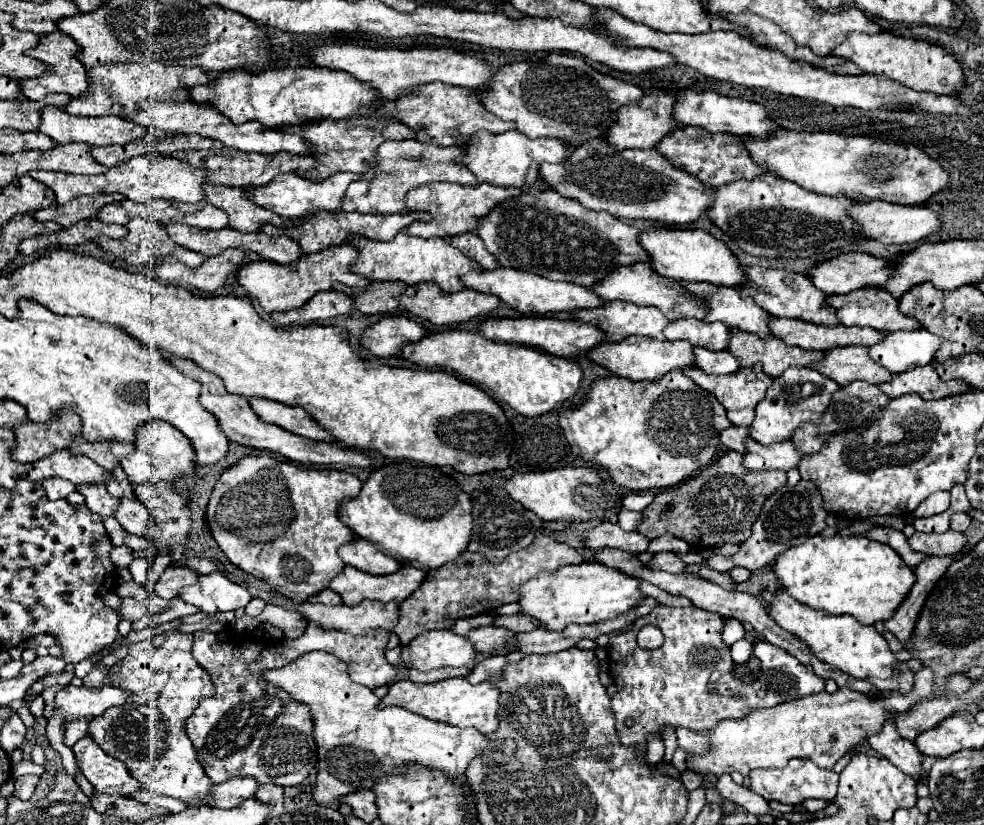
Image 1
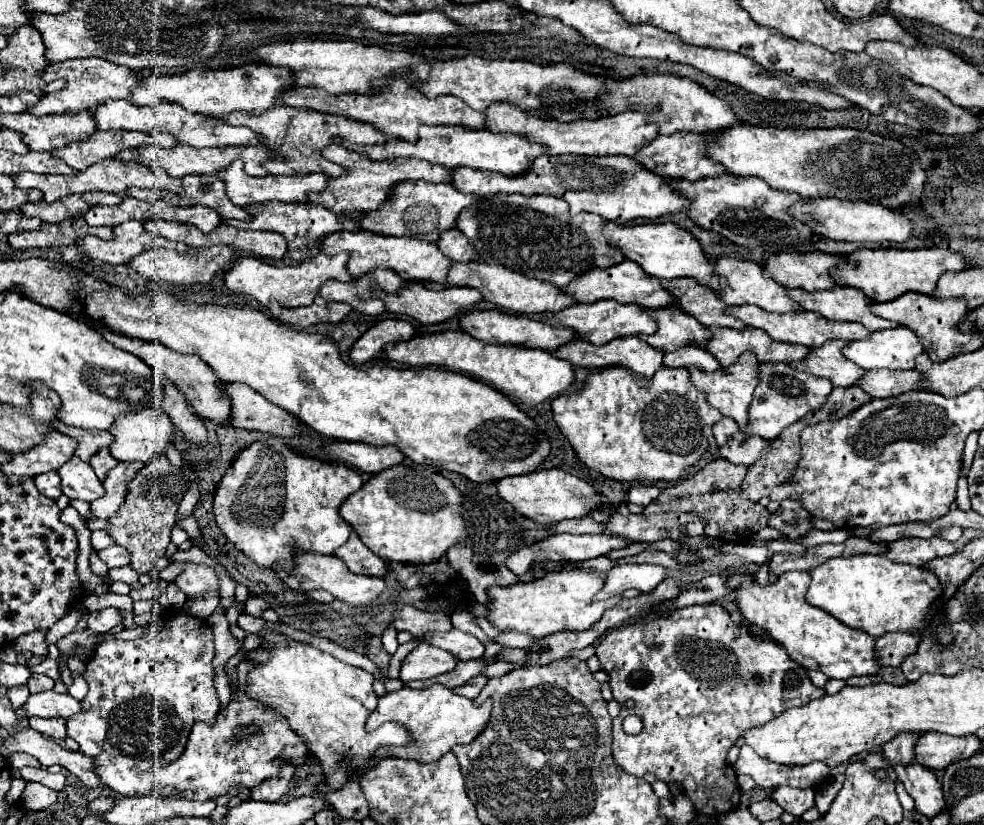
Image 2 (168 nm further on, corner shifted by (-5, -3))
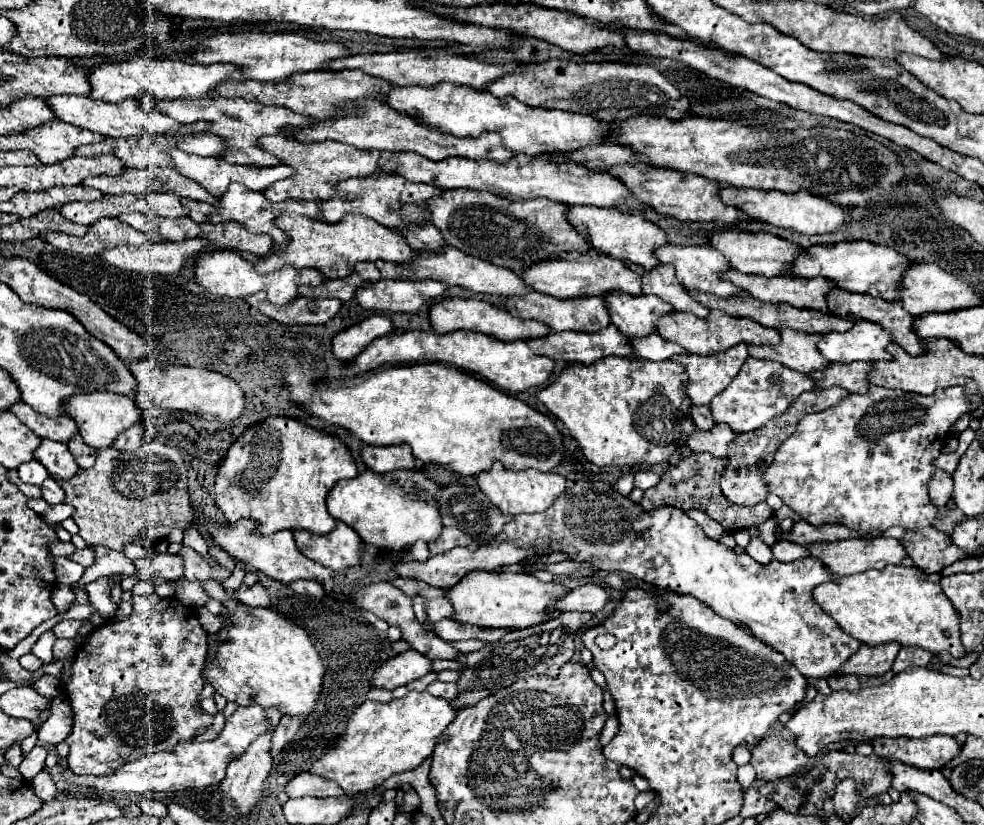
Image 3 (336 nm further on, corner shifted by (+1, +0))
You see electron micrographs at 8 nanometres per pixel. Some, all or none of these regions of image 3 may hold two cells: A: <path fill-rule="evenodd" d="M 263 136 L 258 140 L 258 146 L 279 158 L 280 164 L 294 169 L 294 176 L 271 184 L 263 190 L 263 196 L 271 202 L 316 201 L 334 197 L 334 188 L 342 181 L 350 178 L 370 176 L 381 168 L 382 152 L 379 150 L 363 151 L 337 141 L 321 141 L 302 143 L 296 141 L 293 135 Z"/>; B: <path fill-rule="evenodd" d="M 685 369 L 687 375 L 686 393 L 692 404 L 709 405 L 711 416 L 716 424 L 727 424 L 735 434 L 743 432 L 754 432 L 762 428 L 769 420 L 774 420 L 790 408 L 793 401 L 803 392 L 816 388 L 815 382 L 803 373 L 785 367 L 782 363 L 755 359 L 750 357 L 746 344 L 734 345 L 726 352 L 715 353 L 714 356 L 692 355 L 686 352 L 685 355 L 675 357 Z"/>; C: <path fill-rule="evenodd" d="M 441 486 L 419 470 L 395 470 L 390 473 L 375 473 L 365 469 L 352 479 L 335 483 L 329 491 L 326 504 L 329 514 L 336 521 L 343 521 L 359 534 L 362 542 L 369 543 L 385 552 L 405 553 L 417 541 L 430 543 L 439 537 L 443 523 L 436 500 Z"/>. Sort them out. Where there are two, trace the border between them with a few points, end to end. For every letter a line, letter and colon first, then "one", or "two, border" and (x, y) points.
A: one
B: two, border (748, 355), (731, 382), (709, 404)
C: one

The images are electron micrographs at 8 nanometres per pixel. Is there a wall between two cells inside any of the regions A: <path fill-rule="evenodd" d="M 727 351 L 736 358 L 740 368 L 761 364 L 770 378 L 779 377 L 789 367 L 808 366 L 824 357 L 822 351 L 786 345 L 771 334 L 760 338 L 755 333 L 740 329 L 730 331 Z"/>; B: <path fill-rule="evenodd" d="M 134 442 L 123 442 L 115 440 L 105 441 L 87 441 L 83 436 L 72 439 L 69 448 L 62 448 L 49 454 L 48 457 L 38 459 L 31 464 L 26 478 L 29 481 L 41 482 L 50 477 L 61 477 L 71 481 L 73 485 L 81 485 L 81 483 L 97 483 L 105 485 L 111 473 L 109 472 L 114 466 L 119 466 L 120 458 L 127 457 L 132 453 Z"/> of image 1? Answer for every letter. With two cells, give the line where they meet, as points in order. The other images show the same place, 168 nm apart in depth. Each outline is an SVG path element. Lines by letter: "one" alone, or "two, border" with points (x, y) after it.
A: one
B: two, border (69, 447), (73, 453), (81, 453), (91, 458), (108, 472)

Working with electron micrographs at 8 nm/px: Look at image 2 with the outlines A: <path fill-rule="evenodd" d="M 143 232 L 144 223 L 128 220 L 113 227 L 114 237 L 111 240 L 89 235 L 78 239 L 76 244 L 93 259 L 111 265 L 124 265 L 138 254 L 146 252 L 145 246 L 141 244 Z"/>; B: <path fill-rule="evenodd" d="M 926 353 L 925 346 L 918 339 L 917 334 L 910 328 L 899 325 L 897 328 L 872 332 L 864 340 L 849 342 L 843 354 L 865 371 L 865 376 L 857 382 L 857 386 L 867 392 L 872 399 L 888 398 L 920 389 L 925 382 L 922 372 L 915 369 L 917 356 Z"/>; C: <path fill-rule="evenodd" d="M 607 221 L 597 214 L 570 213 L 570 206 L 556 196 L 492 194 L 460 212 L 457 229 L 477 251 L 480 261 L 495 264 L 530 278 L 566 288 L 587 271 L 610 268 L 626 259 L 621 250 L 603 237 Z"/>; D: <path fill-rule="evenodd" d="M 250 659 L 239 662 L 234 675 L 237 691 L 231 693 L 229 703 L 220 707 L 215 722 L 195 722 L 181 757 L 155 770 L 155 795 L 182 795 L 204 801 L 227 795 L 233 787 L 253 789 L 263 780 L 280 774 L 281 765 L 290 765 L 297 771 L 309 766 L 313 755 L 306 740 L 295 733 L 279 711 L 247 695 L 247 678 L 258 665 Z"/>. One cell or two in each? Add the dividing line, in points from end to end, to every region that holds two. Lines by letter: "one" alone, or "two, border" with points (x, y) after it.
A: one
B: two, border (914, 369), (878, 368), (866, 371)
C: one
D: one

